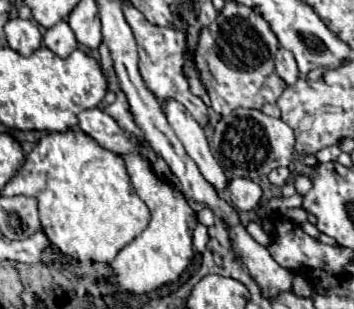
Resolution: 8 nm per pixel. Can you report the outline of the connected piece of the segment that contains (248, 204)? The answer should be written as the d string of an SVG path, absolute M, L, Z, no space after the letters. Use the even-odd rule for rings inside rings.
M232 179L230 185L232 205L238 211L254 211L262 199L262 187L250 179Z

